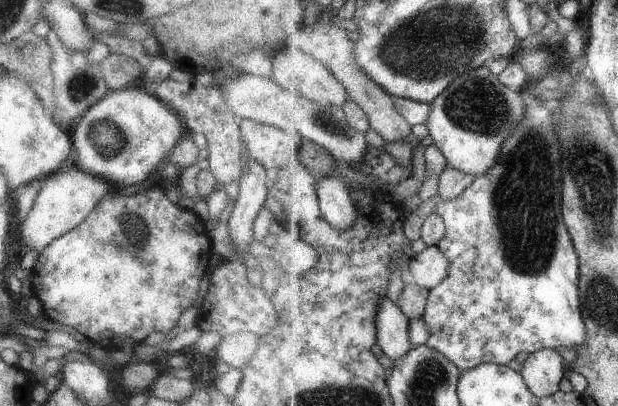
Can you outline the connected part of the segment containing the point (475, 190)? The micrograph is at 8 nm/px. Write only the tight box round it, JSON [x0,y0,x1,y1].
[400,102,588,373]

